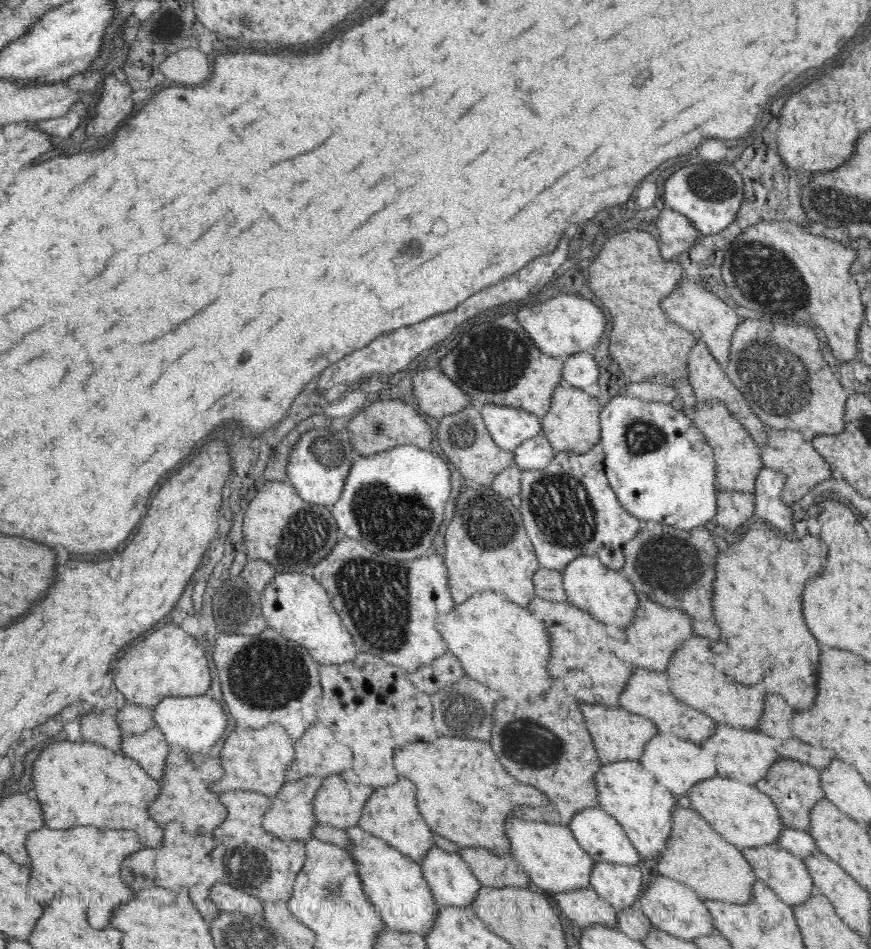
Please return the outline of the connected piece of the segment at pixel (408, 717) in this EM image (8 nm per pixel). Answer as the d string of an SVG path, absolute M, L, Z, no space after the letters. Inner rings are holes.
M365 651L344 664L319 664L322 698L318 720L330 728L340 742L361 755L382 756L388 762L384 785L400 780L393 763L395 748L412 742L434 742L440 735L432 719L429 693L418 690L409 673L397 665Z

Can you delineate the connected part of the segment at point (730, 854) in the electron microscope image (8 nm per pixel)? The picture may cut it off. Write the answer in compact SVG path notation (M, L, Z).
M683 802L674 806L668 842L651 866L654 873L688 885L703 899L726 903L750 903L752 884L757 881L742 850L726 841L700 813Z

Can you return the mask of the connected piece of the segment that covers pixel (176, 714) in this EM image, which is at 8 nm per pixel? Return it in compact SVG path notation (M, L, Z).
M206 695L182 698L170 696L154 706L154 724L164 734L172 748L184 749L188 753L207 753L222 738L228 722L221 703Z

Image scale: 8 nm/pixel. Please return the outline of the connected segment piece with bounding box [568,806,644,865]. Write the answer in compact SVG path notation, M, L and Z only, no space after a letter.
M600 806L580 810L580 812L572 818L572 822L568 824L568 828L574 833L574 837L576 837L576 841L578 841L580 847L582 847L595 862L608 861L622 865L641 865L644 863L636 847L626 836L622 825L618 824L618 821L605 810L602 810Z

